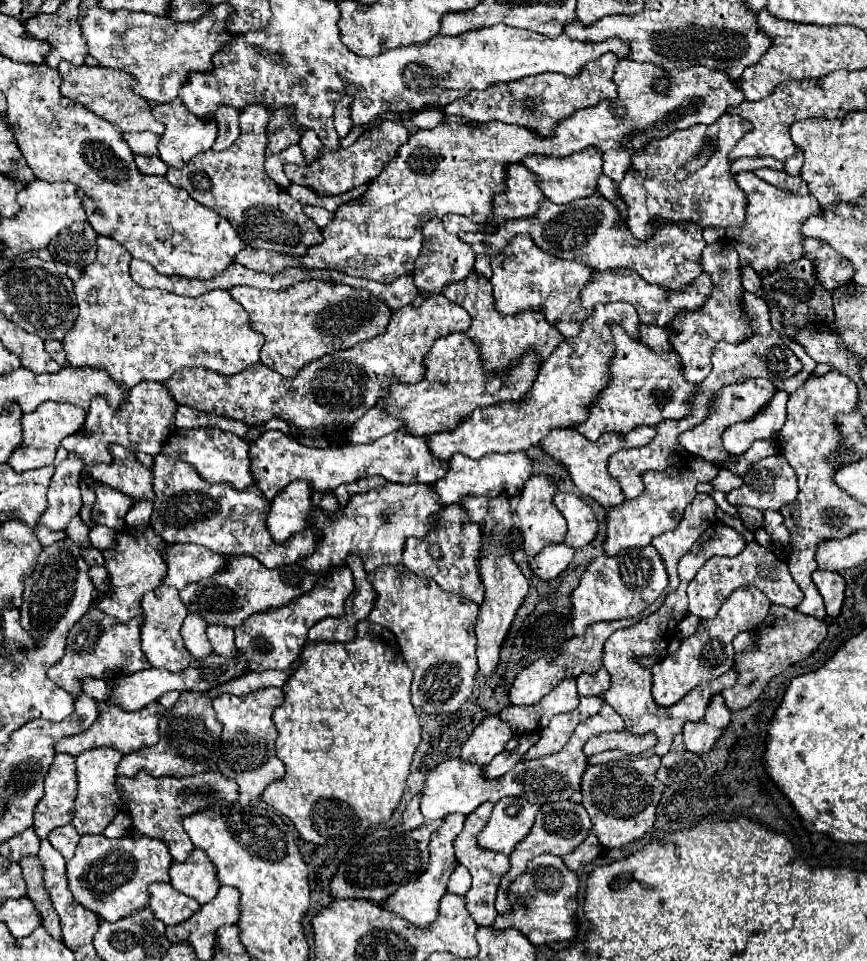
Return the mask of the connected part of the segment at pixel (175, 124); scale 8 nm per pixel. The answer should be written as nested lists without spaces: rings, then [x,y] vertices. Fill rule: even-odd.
[[[179,98],[173,102],[167,102],[167,104],[155,104],[151,108],[151,112],[153,112],[153,118],[165,126],[165,132],[163,132],[157,148],[159,148],[159,158],[167,166],[183,168],[195,154],[207,152],[217,138],[217,124],[215,122],[203,122],[201,118],[191,114]]]

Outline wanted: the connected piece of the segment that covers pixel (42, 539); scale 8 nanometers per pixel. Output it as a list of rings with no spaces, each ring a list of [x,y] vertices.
[[[37,526],[35,528],[35,536],[37,536],[37,540],[39,540],[39,544],[45,548],[45,546],[51,546],[53,542],[57,542],[57,540],[63,540],[65,536],[63,536],[65,532],[51,532],[49,528],[45,528],[45,526]]]

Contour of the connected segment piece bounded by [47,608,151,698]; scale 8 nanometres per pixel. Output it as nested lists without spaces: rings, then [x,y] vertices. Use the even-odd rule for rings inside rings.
[[[89,608],[85,616],[71,628],[67,636],[65,656],[49,668],[47,672],[49,678],[65,692],[69,692],[73,698],[77,698],[81,696],[81,680],[101,678],[101,676],[113,678],[113,676],[133,674],[133,672],[151,668],[149,660],[141,650],[139,626],[141,626],[141,616],[129,620],[127,624],[117,624],[117,620],[99,612],[97,608]]]

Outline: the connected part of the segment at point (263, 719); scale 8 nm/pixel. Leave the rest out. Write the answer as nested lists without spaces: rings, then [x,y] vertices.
[[[263,688],[251,692],[245,698],[223,694],[213,700],[213,708],[217,712],[217,720],[223,722],[221,734],[221,754],[217,760],[219,772],[227,778],[233,778],[239,784],[241,794],[249,794],[251,798],[263,794],[267,784],[281,778],[285,774],[283,762],[275,754],[275,738],[277,730],[271,720],[273,710],[283,702],[281,688]]]

